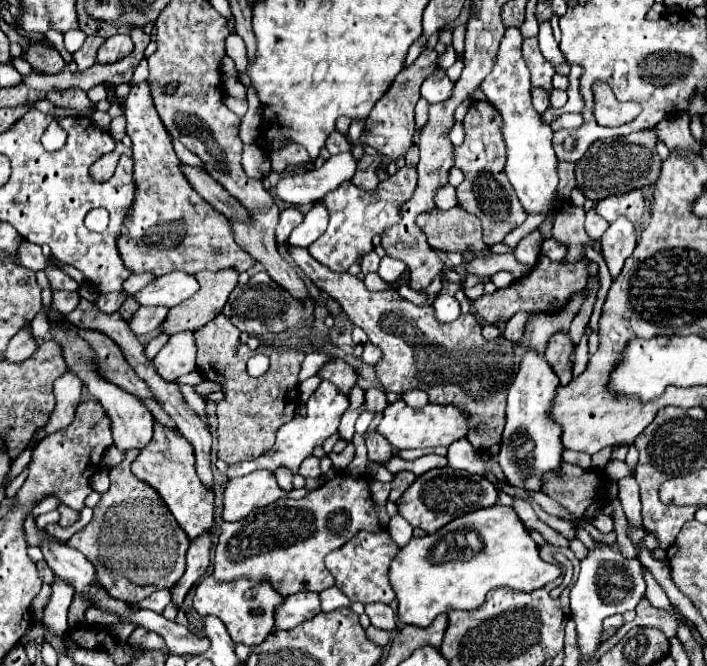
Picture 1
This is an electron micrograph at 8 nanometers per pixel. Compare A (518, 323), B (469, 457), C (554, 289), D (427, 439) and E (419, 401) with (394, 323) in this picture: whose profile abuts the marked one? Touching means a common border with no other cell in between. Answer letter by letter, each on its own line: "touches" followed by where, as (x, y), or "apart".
A: touches (522, 336)
B: touches (472, 445)
C: touches (559, 309)
D: touches (456, 409)
E: touches (418, 389)

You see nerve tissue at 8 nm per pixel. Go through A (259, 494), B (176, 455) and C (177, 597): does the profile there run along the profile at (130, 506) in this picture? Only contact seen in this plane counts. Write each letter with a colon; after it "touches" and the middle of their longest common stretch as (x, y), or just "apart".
A: apart
B: touches (159, 496)
C: touches (185, 566)

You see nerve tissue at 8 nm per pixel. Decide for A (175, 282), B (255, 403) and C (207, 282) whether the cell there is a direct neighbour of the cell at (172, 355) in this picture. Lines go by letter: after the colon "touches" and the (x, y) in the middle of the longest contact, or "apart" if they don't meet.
A: apart
B: touches (196, 351)
C: touches (182, 331)

